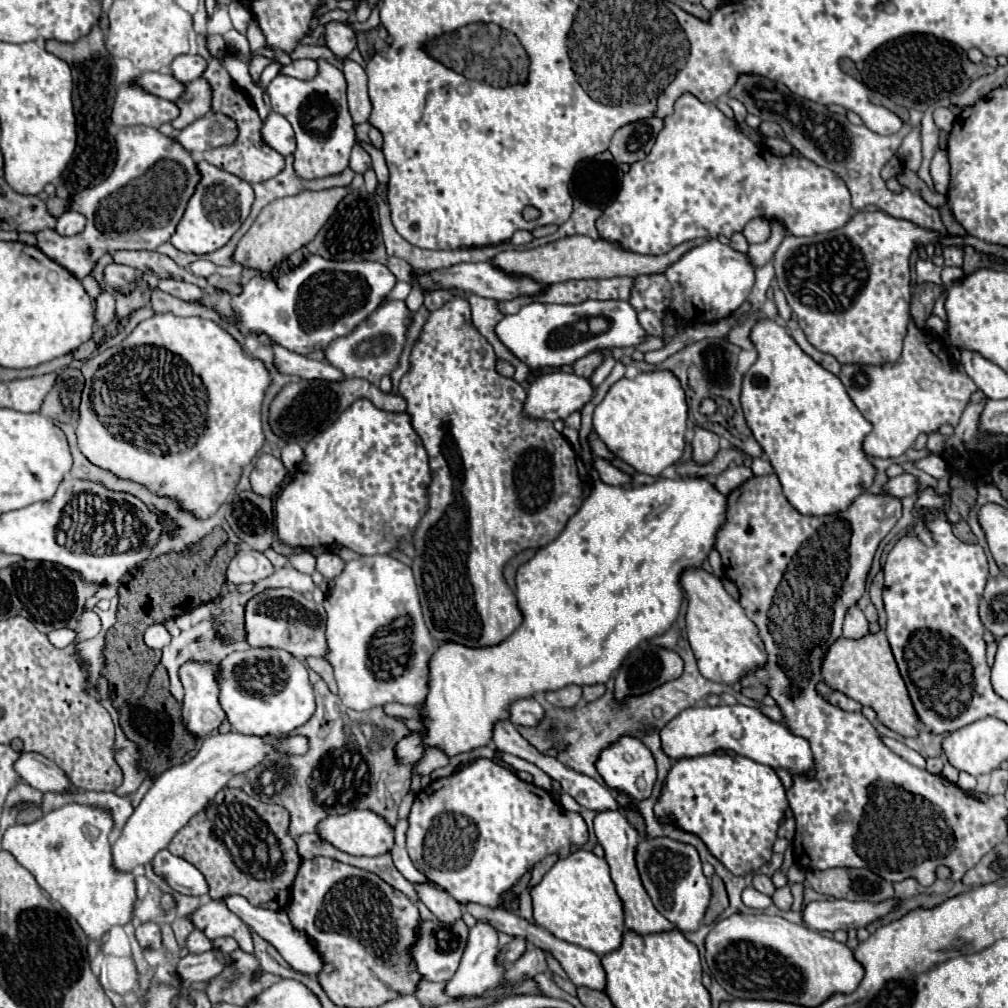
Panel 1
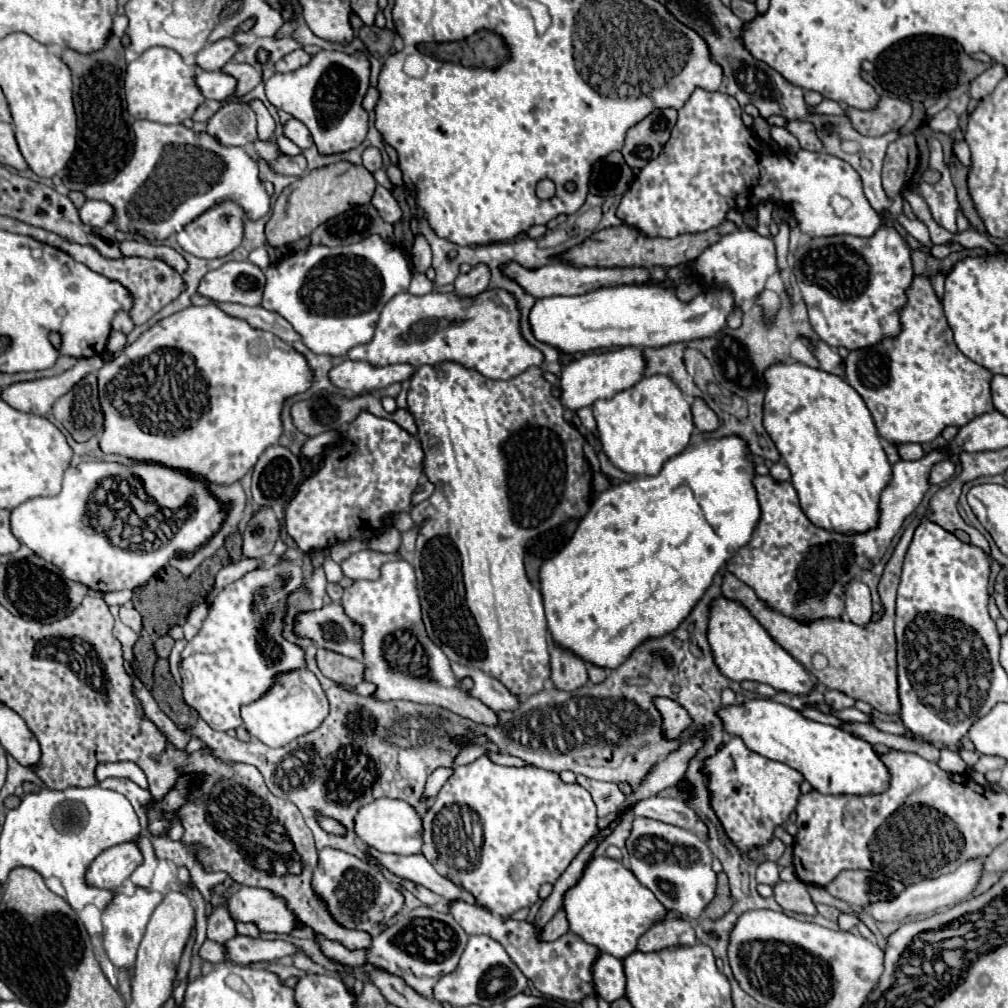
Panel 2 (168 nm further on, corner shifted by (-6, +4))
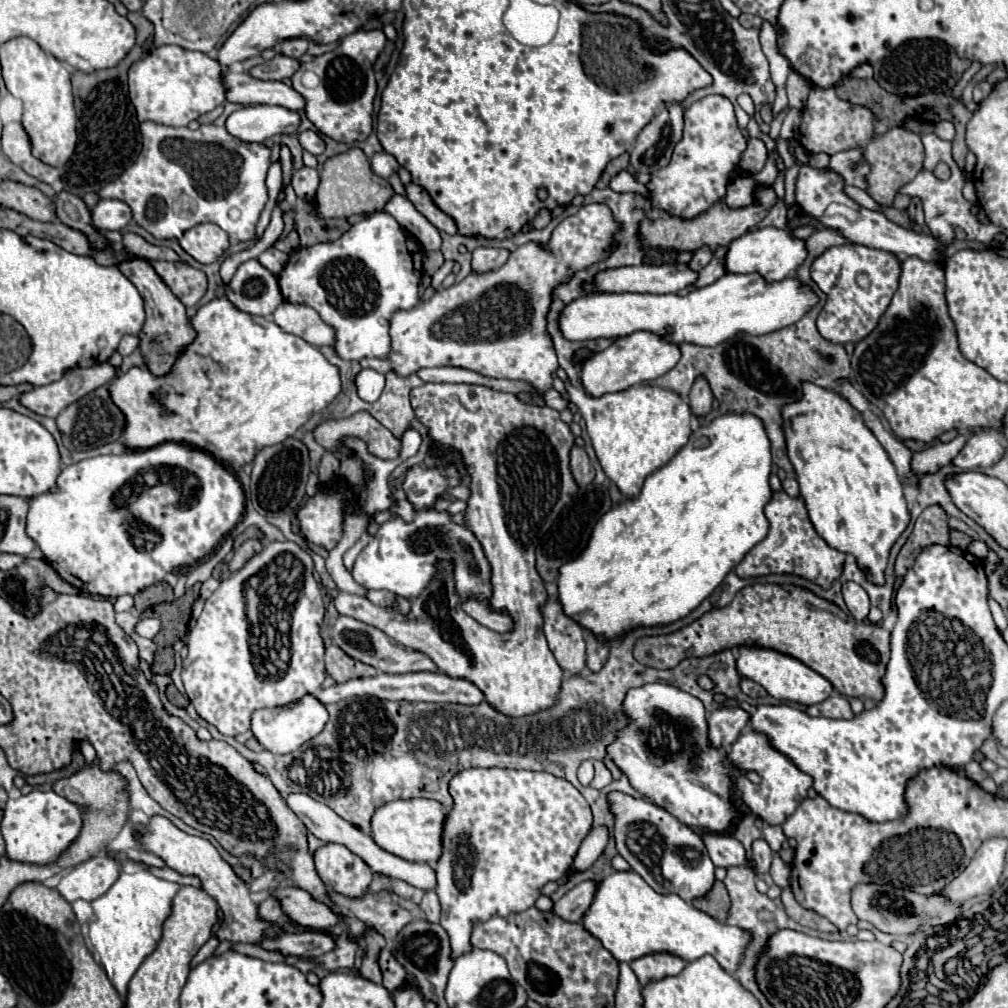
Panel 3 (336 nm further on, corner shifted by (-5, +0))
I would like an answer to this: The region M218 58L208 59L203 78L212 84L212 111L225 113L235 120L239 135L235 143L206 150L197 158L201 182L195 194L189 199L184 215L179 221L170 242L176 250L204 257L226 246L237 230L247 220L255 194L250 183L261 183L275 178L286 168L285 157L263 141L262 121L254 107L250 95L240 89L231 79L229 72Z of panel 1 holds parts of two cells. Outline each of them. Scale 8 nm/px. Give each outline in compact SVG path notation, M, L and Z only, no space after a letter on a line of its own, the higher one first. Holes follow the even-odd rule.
M218 58L208 59L207 69L205 69L202 77L212 84L212 111L225 113L225 115L233 118L237 123L239 135L237 135L235 143L206 150L200 158L205 159L212 166L217 166L221 170L239 176L245 182L261 183L275 178L277 174L284 172L284 168L286 168L285 157L263 141L261 135L262 121L259 119L258 111L252 100L250 100L250 95L233 82L229 72L225 70L221 63Z
M197 158L197 167L202 176L201 182L197 185L193 197L189 199L170 242L180 252L204 257L205 254L219 250L232 240L237 230L247 220L255 201L255 194L250 182L245 182L231 172L212 166L205 159Z

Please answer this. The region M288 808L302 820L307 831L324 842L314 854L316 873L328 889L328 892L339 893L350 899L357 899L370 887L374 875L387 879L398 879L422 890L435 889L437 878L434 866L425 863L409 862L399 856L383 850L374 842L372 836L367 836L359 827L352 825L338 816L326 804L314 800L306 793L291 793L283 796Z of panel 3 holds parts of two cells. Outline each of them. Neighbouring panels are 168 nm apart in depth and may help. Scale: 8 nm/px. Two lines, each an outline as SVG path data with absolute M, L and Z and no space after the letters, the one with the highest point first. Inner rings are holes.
M291 793L283 797L286 804L288 804L288 808L298 816L298 819L302 820L308 832L324 843L343 844L354 855L360 856L372 869L374 875L381 875L381 877L387 877L387 879L403 880L416 888L422 888L422 890L426 891L435 889L437 878L434 866L425 863L409 862L387 850L383 850L374 842L372 836L367 836L359 827L342 819L341 816L338 816L326 804L314 800L314 798L306 793Z
M324 843L314 852L313 860L328 892L357 899L372 883L372 869L343 844Z

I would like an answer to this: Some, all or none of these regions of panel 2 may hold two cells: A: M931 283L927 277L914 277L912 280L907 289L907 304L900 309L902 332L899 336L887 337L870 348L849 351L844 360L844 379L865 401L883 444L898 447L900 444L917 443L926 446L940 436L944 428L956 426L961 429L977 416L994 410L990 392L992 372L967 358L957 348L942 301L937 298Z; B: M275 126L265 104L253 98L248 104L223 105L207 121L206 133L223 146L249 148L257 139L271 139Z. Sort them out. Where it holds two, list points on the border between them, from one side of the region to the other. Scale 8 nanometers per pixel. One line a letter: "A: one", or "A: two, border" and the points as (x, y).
A: one
B: two, border (248, 103), (255, 116), (258, 138)

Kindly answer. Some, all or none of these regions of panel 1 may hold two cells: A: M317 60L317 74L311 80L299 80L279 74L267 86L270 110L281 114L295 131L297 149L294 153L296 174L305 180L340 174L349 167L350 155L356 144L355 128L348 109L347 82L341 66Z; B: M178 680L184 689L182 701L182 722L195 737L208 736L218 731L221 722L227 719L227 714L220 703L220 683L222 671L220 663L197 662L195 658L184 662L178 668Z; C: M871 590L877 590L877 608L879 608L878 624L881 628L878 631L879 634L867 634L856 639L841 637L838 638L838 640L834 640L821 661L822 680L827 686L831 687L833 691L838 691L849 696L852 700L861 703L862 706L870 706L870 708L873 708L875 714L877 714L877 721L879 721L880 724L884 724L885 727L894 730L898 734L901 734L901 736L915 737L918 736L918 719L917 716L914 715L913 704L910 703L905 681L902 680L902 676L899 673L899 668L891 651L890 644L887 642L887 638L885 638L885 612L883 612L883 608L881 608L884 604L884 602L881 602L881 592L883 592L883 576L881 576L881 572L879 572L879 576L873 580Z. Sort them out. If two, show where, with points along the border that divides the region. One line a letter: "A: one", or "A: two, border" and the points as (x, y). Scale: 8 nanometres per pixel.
A: one
B: one
C: one

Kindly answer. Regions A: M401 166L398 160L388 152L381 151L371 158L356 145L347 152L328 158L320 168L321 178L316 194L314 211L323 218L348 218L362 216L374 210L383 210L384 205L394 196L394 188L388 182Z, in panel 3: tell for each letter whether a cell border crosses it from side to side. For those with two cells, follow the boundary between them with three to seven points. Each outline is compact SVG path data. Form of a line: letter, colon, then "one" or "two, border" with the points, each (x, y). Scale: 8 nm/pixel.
A: two, border (370, 158), (368, 160), (371, 169), (387, 180)

